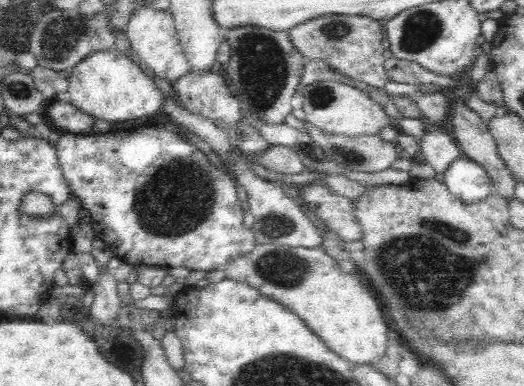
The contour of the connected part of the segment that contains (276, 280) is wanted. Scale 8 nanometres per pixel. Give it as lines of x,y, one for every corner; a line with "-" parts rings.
256,245
247,254
223,265
226,279
246,282
262,295
282,303
292,313
300,315
311,331
342,359
360,365
376,365
377,359
386,354
388,333
378,301
368,287
361,284
356,273
342,271
336,260
323,249

